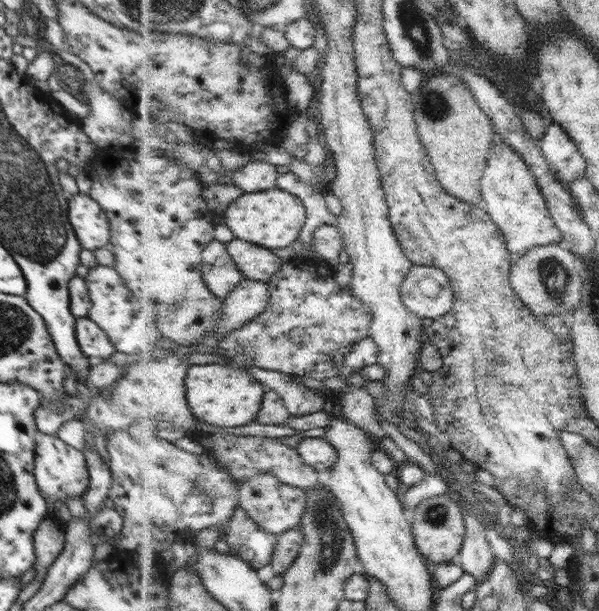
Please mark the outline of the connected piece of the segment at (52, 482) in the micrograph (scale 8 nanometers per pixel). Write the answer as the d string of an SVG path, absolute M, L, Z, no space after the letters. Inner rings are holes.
M38 431L34 450L34 477L38 489L45 499L67 503L69 499L81 500L89 487L89 471L83 451L72 448L55 435Z

